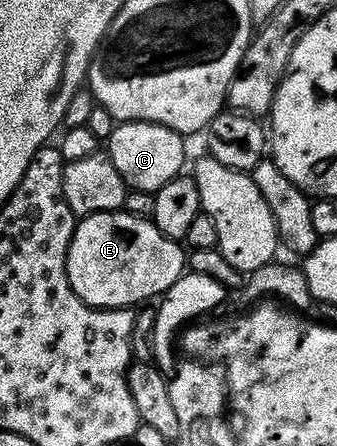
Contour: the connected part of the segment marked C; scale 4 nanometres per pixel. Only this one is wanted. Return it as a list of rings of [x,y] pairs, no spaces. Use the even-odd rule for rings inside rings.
[[[138,119],[116,124],[107,141],[109,160],[115,165],[126,188],[134,191],[155,193],[167,181],[182,174],[185,163],[186,140],[177,131],[167,129],[158,123],[144,123]]]

